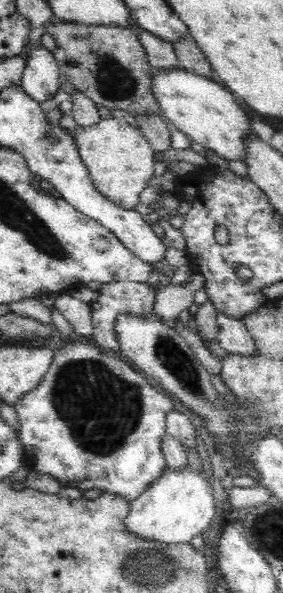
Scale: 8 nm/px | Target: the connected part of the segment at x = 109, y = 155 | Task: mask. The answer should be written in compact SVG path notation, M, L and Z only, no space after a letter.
M109 118L87 128L80 127L75 143L95 187L110 201L123 209L131 210L139 204L142 193L153 178L155 151L140 128L131 126L125 120Z

